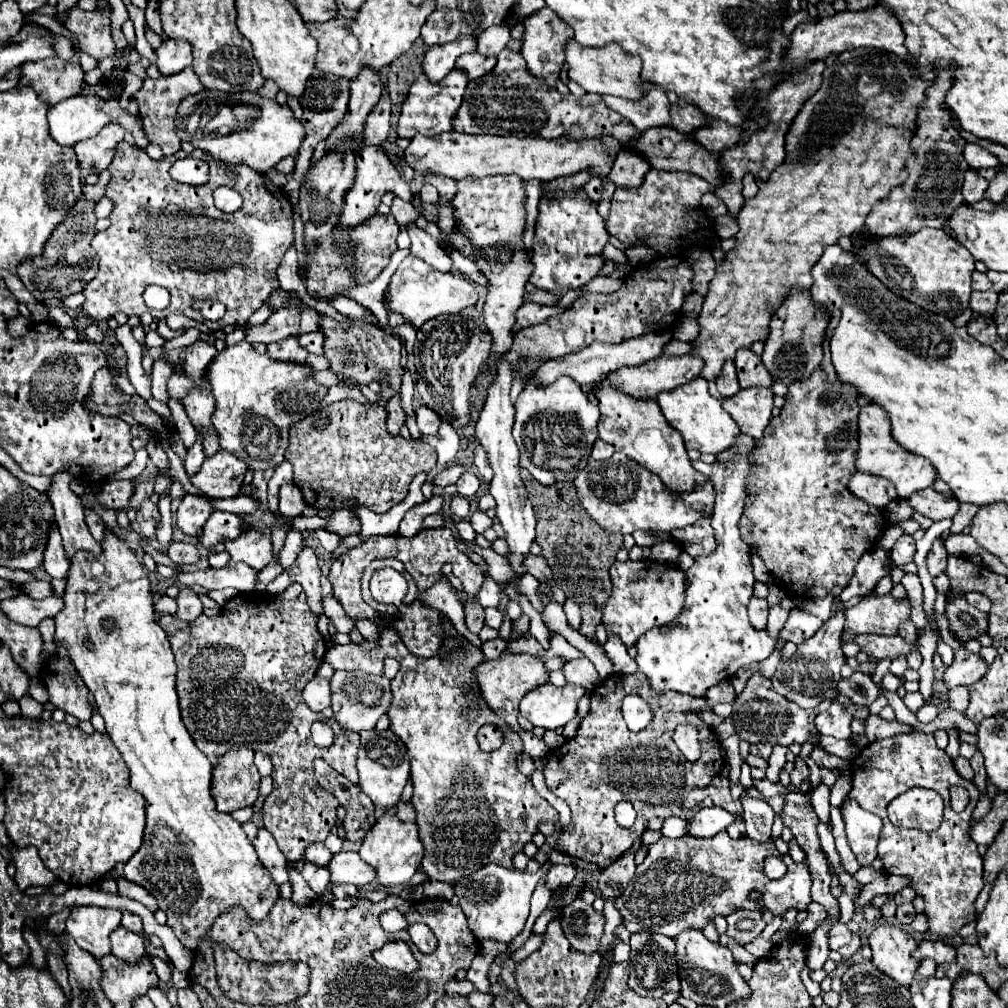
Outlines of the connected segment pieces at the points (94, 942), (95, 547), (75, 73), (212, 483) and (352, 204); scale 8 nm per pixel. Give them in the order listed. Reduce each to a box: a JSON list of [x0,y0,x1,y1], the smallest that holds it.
[[66,906,120,960],[46,472,100,556],[18,56,84,104],[190,450,248,498],[334,146,412,240]]

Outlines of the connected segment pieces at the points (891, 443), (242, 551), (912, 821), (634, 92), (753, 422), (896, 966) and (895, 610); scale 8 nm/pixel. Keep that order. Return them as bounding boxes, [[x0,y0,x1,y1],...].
[[856,404,938,500],[226,528,274,570],[888,788,942,832],[566,40,646,102],[722,386,772,440],[868,924,918,986],[844,596,910,640]]

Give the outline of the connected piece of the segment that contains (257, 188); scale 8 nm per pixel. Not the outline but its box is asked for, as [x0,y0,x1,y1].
[82,142,294,330]

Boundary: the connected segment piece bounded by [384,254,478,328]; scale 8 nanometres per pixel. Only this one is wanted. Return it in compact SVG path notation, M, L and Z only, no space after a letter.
M408 256L392 276L392 282L388 286L388 298L384 300L386 308L390 312L402 314L410 324L420 328L426 320L432 320L436 316L446 314L458 314L460 310L474 306L478 302L478 292L472 282L468 282L464 276L452 274L452 272L438 272L424 260L416 256Z

